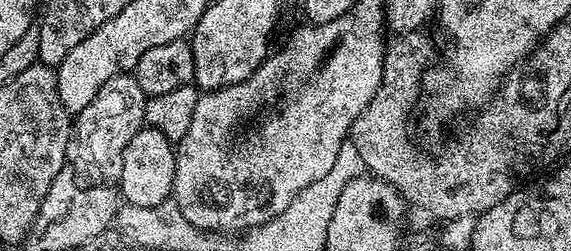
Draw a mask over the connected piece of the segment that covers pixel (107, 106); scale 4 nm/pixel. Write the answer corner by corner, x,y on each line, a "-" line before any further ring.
131,73
115,74
110,80
98,88
94,100
86,104
75,115
71,141
74,143
74,154
85,158
108,184
119,183
122,176
122,156
126,152
126,144
134,140
138,131
144,129
144,104
146,95
138,88
135,77

